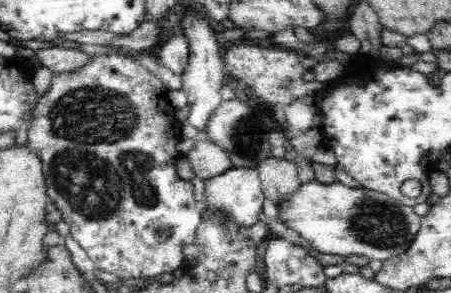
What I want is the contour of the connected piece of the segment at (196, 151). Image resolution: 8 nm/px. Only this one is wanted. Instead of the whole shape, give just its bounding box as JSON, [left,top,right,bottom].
[187,139,234,180]

